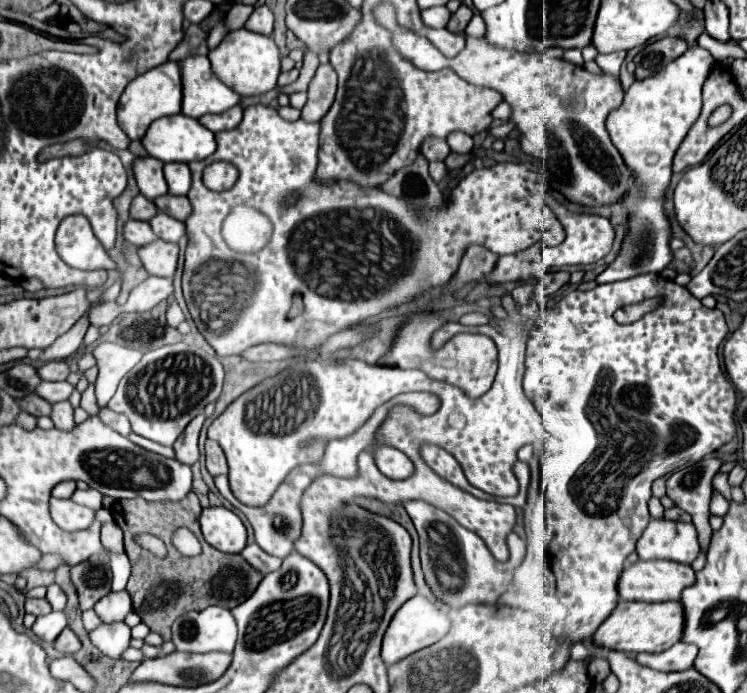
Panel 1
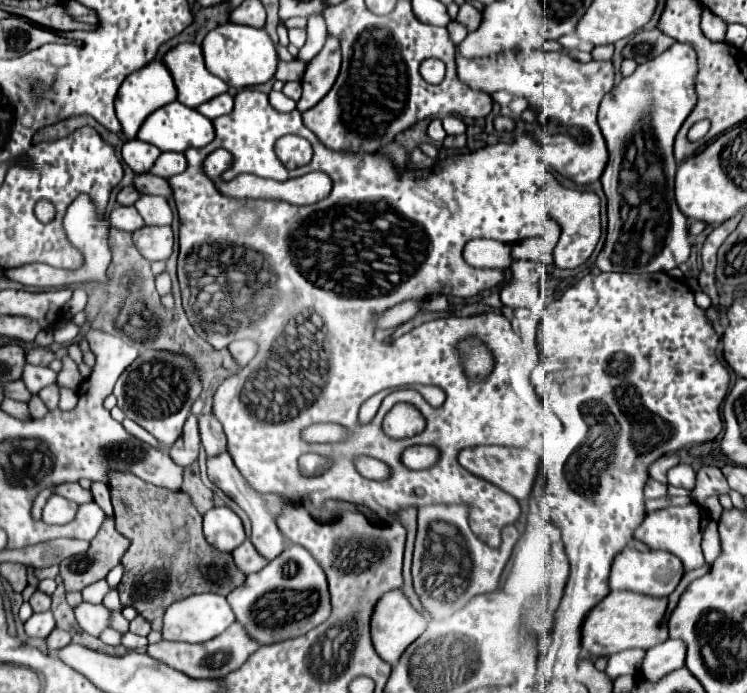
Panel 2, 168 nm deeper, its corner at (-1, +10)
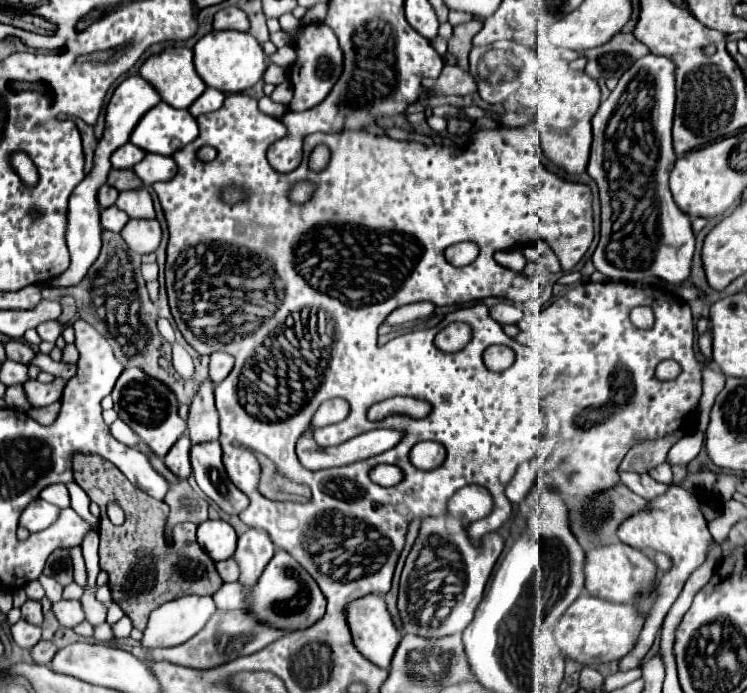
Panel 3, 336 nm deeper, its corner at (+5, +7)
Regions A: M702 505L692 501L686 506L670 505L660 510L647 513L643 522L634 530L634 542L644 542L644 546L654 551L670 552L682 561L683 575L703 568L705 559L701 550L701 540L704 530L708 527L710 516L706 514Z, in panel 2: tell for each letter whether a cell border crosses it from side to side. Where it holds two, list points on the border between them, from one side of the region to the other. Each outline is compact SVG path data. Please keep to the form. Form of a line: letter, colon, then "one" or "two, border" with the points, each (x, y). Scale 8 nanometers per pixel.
A: one

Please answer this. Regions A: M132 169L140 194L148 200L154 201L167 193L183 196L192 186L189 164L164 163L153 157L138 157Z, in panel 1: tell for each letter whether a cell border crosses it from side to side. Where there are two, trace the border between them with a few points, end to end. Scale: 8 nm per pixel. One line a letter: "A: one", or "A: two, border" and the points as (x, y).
A: two, border (164, 163), (162, 172), (169, 192)

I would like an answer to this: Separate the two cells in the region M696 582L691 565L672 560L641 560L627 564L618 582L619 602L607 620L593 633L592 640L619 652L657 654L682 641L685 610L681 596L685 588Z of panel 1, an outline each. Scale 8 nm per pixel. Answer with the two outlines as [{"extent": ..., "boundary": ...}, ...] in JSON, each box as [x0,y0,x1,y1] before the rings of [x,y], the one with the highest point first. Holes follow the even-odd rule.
[{"extent":[618,559,696,602],"boundary":[[[655,559],[641,560],[627,564],[621,573],[618,582],[618,593],[620,600],[641,602],[667,602],[667,600],[679,600],[685,588],[696,582],[696,573],[691,565],[672,560]]]},{"extent":[592,600,685,654],"boundary":[[[620,600],[607,620],[593,633],[592,640],[598,646],[604,646],[619,652],[657,654],[665,652],[673,644],[682,641],[685,631],[685,610],[679,600],[667,602],[641,602]]]}]

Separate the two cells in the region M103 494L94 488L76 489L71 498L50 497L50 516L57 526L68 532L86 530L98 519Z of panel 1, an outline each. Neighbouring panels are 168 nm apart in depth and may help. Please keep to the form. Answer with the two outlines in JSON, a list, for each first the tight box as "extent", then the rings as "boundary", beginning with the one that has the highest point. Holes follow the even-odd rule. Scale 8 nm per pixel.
[{"extent":[71,488,103,509],"boundary":[[[87,488],[87,490],[76,489],[73,492],[71,498],[73,501],[77,501],[77,504],[88,506],[93,509],[102,508],[103,494],[94,488]]]},{"extent":[50,497,98,532],"boundary":[[[50,497],[50,516],[57,526],[68,532],[86,530],[98,519],[98,509],[89,508],[72,498],[59,499]]]}]

